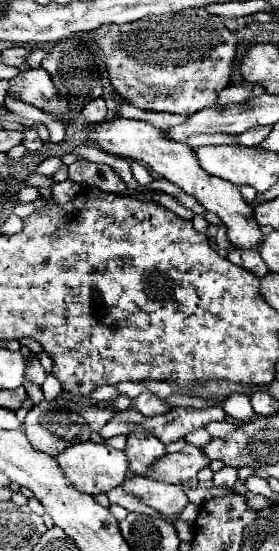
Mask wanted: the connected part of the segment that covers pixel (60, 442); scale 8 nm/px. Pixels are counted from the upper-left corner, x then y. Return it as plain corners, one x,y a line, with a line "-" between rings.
56,397
54,401
36,403
24,419
24,431
26,431
30,445
36,451
48,453
50,457
58,457
66,447
76,445
80,441
88,441
90,437
88,425
84,425
84,419
74,409
70,409
68,403
64,403
64,397

